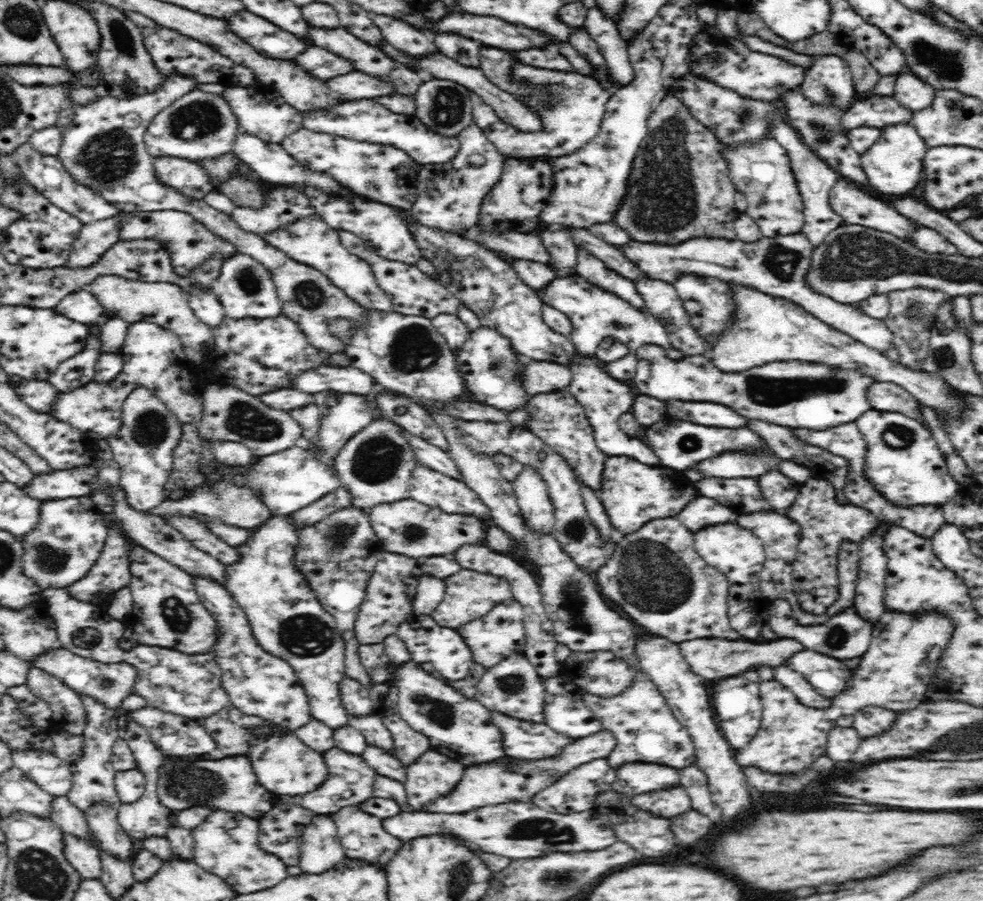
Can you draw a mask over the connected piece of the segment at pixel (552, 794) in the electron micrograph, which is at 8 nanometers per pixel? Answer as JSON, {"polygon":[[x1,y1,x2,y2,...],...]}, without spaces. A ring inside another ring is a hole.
{"polygon":[[598,758,598,760,592,760,590,764,582,764,582,766,574,768,572,772,568,772,564,778,560,778,550,788,538,792,534,796,534,804,548,810,548,812,558,812,558,814,584,812,584,810,590,810,594,806,596,794,601,793,602,790,608,790,614,780,616,780,616,770,610,768,604,758]]}

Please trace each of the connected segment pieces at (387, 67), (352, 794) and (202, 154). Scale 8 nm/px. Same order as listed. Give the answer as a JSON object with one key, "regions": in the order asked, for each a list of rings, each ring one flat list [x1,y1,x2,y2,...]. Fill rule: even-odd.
{"regions":[[[309,26,308,34,312,36,314,40,313,44,316,46,322,46,326,50,332,50,334,54,344,57,344,59,350,61,356,71,366,72,366,75,377,77,380,81,386,81,396,87,396,94,403,94,404,96,413,96,418,91,418,88,424,84,424,82,430,81,432,77,426,72,415,72,410,68,407,68,405,64,393,60,390,56,387,56,380,48,376,46,370,46,366,42,352,36,350,32,342,27,338,28,314,28]],[[334,746,323,752,322,756,328,766,326,780,306,796,280,796,276,804,298,804,316,814,331,816,341,808,358,805,373,798,373,784,378,774,360,755]],[[198,89,181,96,150,122,144,140,154,157,174,157,191,161,213,159,233,152,233,142,240,130,230,105,220,94,206,94]]]}

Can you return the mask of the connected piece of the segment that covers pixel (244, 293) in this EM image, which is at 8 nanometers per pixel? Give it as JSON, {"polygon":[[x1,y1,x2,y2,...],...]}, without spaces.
{"polygon":[[236,253,222,264,218,278,211,284,225,310,225,316,234,320,246,318,265,319,278,316,282,312,282,303,278,298,276,285,270,271,252,256]]}

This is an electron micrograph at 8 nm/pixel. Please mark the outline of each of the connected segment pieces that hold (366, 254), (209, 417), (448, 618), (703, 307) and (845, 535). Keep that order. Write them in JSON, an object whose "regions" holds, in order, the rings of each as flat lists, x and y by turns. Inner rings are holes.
{"regions":[[[338,231,340,240,346,249,365,260,371,267,378,286,391,296,391,310,406,316,423,316,434,318,438,314,457,314,459,300,442,283,421,272,415,264,406,264,388,260,374,254,370,249,364,248,362,240,348,231]],[[215,380,203,390,203,417,196,423,201,441,232,441,245,444,256,457,265,457,301,443,302,427,289,411,270,408,257,396]],[[462,569,459,573,446,578,446,596,444,596,442,604,438,604,438,610,434,610,430,616,440,626,455,629,488,614,496,605,512,599,512,589,506,579,496,575,478,574,473,570]],[[682,274,672,284,683,302,687,315,690,317,690,326,694,327,712,347,718,340,718,336,729,328,730,320,734,318,734,315,730,315,730,312,734,310,734,299,730,294,728,283,720,279,704,278,694,274]],[[816,474,802,484,794,504,786,512,786,516,801,529,797,556,791,563,792,589,800,607,812,614,824,614,840,594,837,563,841,544,860,544,880,526,880,520,873,512,850,503,840,503,836,499,836,489,828,477,820,478,820,474]]]}

